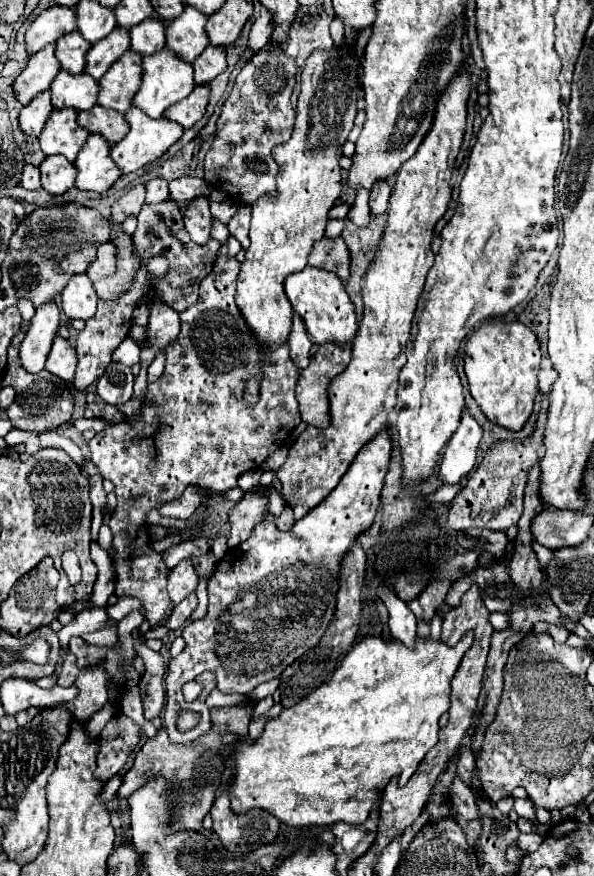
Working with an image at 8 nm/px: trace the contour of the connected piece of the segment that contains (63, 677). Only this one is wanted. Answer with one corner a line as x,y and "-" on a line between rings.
68,653
66,659
64,659
60,677
58,677
58,685
62,685
62,687
70,687
70,685
76,681
78,673
80,673
80,669
78,669
78,665
76,665
76,657
74,657
72,653

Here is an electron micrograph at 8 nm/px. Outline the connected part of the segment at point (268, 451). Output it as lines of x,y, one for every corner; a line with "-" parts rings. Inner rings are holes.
234,257
216,259
212,273
200,285
198,303
180,313
180,335
164,349
166,369
160,379
148,385
140,417
128,417
128,423
108,425
88,443
92,451
92,463
100,469
100,475
104,479
110,479
116,485
114,491
118,497
118,505
110,519
110,529
114,535
112,561
118,575
116,595
138,597
142,601
142,613
152,627
164,617
170,605
170,597
166,587
168,573
162,565
162,555
152,549
150,537
144,527
148,511
158,509
164,501
180,497
182,491
191,484
210,489
217,494
232,489
242,473
262,467
262,463
284,443
288,433
294,429
294,423
298,425
302,421
294,395
300,369
290,361
288,343
272,353
264,353
258,339
250,333
246,321
242,321
242,313
234,301
238,271
240,263
-
254,373
262,375
260,399
256,405
246,405
244,389
248,377

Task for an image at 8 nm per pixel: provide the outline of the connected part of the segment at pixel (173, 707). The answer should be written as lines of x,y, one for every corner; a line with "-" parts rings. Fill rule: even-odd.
382,429
352,461
348,473
340,479
338,487
306,517
298,519
290,531
276,529
274,523
264,521
260,523
252,537
238,545
238,549
230,549
226,559
222,557
218,563
216,573
208,581
208,615
202,621
188,623
182,629
182,637
186,639
184,651
170,659
168,677
166,677
166,707
164,707
164,727
174,743
194,741
196,737
204,735
210,727
210,711
206,705
188,705
182,695
182,685
192,681
196,675
204,671
216,673
216,683
222,693
238,693
246,695
254,691
260,683
278,677
288,665
300,659
308,649
316,647
320,637
324,635
326,627
334,619
336,609
336,591
338,591
338,577
340,577
340,561
350,549
350,545
372,525
376,517
376,509
380,503
380,491
384,485
384,477
388,471
388,461
392,453
390,433
-
182,711
194,711
200,715
200,721
190,731
178,729
178,715

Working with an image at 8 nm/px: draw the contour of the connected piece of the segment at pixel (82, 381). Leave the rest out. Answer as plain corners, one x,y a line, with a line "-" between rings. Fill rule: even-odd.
154,257
148,261
148,265
144,269
140,269
136,273
136,279
134,279
134,285
130,287
130,291
126,291
118,301
98,301
98,311
92,319
86,321
86,327
84,331
80,331
78,339
76,339
76,351
78,351
78,367
76,367
76,375
74,375
74,381
72,381
72,387
82,391
86,387
90,387
96,379
102,377
106,365
110,363
110,357
112,357
112,351
128,337
130,333
130,327
132,327
132,311
134,311
134,305
138,301
138,297
146,295
148,293
148,281
146,281
146,275
148,273
154,273
158,277
162,277
164,273
168,271
168,261
166,257

